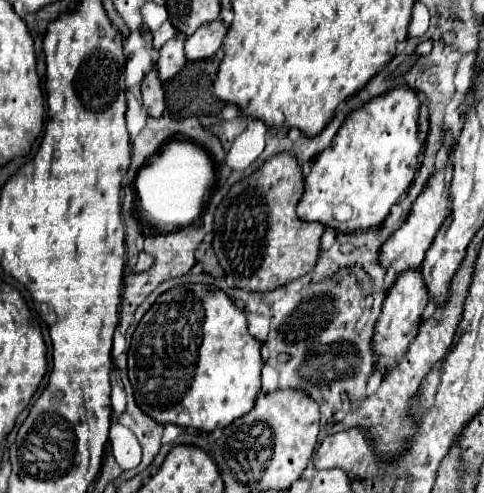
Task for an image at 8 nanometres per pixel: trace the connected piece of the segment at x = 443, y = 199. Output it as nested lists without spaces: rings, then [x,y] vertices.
[[[448,159],[446,167],[430,177],[426,189],[420,193],[420,197],[412,205],[412,211],[410,211],[408,219],[402,223],[402,227],[382,245],[380,261],[384,263],[386,269],[394,267],[396,273],[402,273],[410,267],[420,267],[424,253],[428,251],[436,231],[440,229],[442,221],[450,215],[450,179],[452,179],[452,161]]]

